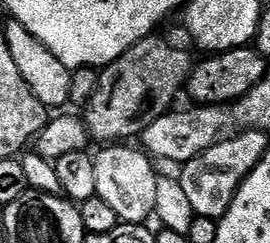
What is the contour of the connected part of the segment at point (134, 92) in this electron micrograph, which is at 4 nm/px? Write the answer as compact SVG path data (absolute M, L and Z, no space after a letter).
M150 33L144 39L127 49L113 63L100 68L97 84L91 93L88 103L83 107L85 128L89 131L90 140L101 145L117 145L122 141L133 141L133 138L144 136L145 131L151 125L151 121L159 121L159 117L169 114L177 94L182 94L183 88L189 82L189 74L195 66L192 59L181 47L160 39L157 33Z

